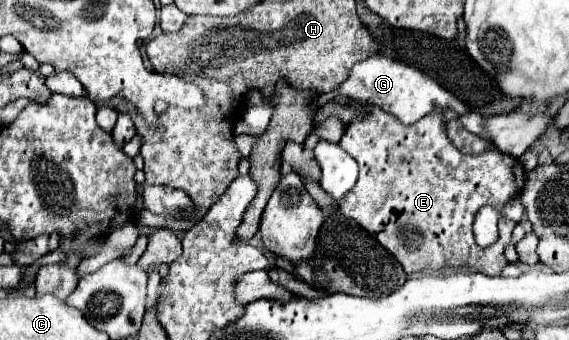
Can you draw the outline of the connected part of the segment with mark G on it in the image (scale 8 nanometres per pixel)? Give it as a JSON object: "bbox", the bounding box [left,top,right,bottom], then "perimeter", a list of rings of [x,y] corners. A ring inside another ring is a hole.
{"bbox":[310,55,468,125],"perimeter":[[[370,55],[366,61],[354,65],[350,77],[346,79],[346,83],[342,83],[342,87],[338,87],[336,91],[320,95],[310,106],[317,109],[337,96],[350,97],[350,99],[358,99],[362,103],[378,105],[380,109],[394,115],[396,119],[400,119],[406,125],[416,123],[418,119],[422,119],[424,115],[436,111],[436,109],[442,109],[442,111],[452,109],[458,115],[464,115],[468,111],[466,105],[458,97],[448,93],[434,79],[430,79],[428,75],[418,71],[416,67],[404,65],[404,63],[394,61],[390,57],[384,57],[384,55]]]}

